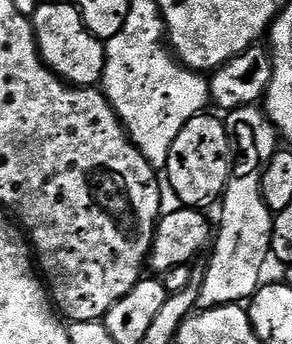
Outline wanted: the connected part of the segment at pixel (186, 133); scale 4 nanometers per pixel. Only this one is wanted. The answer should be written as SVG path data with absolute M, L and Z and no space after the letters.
M201 115L190 119L186 127L182 127L178 139L174 139L174 147L168 152L166 185L176 192L181 206L203 210L204 205L215 206L219 202L228 177L232 174L234 164L234 141L228 132L228 126L216 117Z

